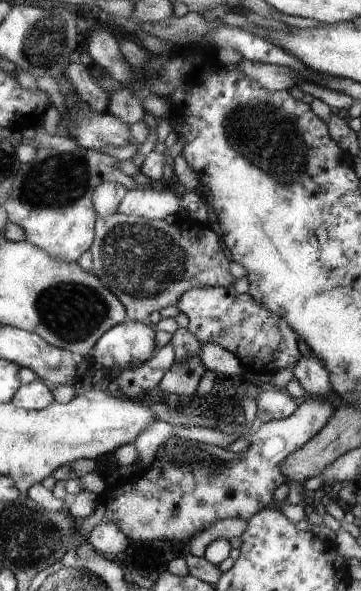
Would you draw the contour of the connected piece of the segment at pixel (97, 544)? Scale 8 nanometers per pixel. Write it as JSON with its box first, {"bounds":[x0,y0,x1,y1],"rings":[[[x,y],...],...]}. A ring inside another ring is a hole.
{"bounds":[87,521,129,559],"rings":[[[105,521],[94,526],[87,539],[95,551],[113,559],[117,553],[125,552],[129,545],[128,538],[113,521]]]}

